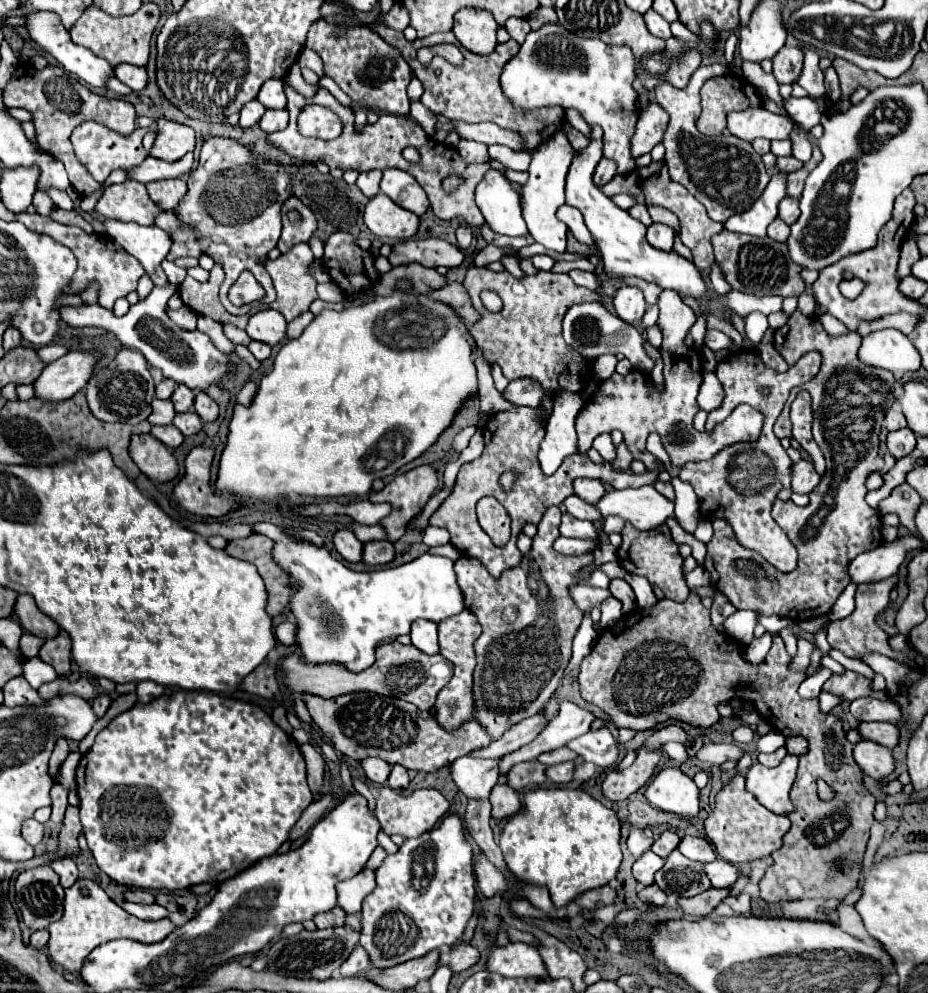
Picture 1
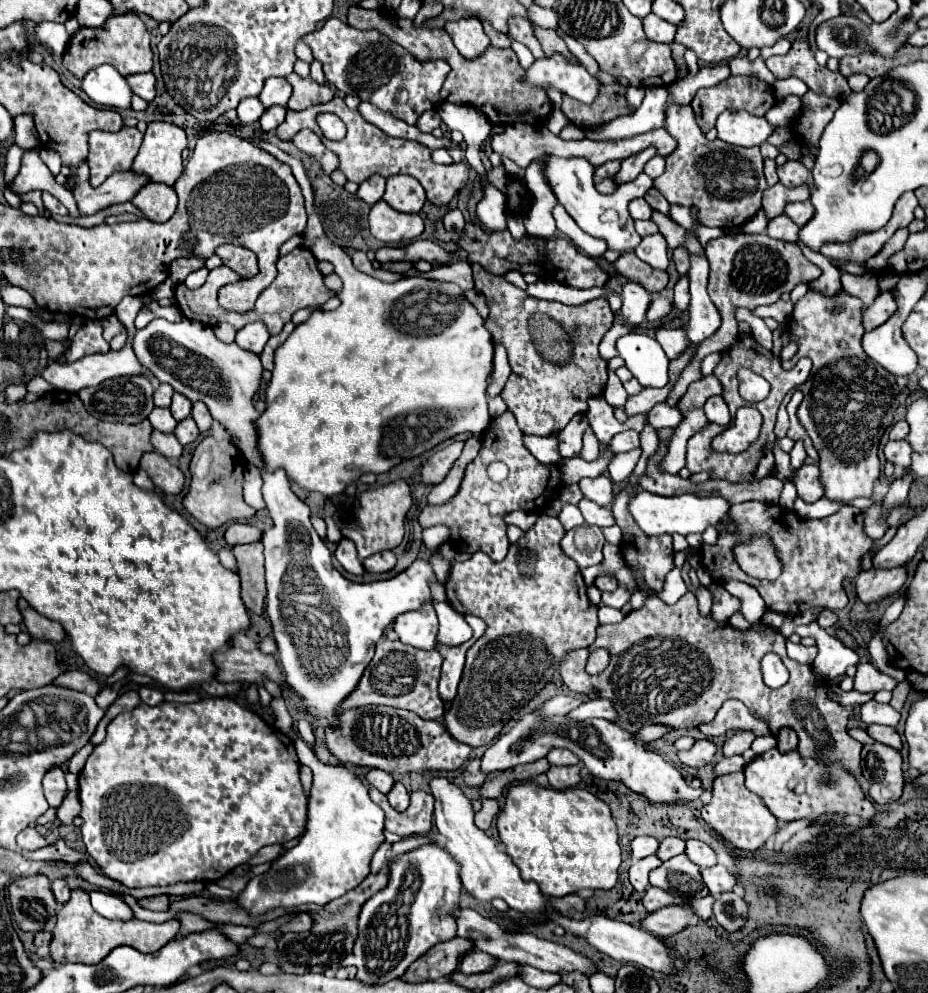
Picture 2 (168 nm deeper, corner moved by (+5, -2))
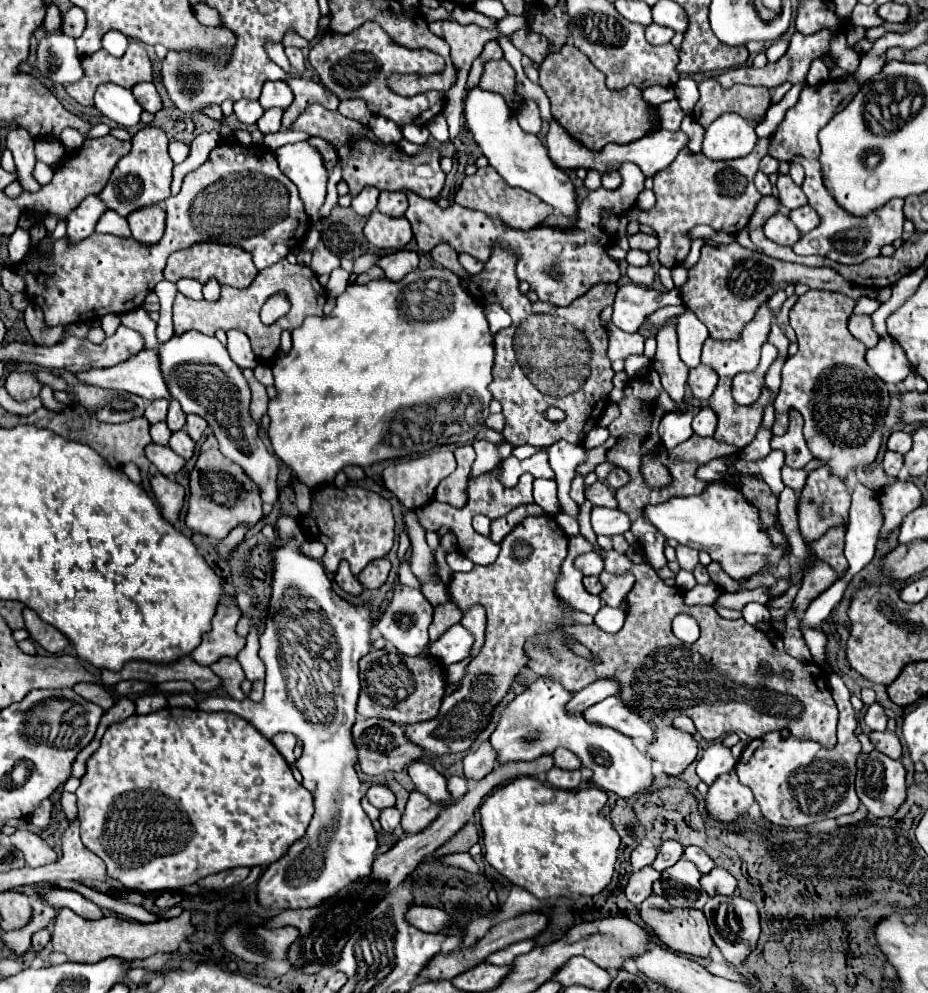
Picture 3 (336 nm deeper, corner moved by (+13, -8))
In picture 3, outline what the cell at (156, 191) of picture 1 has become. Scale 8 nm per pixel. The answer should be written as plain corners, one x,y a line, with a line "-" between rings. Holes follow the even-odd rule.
158,203
152,205
152,207
136,209
128,215
132,235
136,237
136,241
146,243
146,245
152,245
162,237
164,219
166,219
166,213

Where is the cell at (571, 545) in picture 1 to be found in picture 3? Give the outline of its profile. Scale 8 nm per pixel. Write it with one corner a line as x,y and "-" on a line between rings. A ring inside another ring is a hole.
588,551
588,553
582,553
574,559
574,567
578,571
582,571
584,575
600,575
602,569
604,569
604,563
596,553

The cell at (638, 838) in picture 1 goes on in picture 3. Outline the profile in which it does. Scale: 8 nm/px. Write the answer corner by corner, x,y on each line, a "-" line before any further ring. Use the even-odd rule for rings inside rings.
638,845
634,851
632,851
632,857
630,857
630,863
632,863
632,869
638,871
646,865
652,865
652,861
656,859
656,847
646,847
646,845

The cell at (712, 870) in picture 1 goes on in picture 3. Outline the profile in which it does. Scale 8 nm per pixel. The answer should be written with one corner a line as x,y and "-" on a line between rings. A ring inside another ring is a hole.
714,867
710,873
702,875
700,885
708,895
732,895
736,891
736,879
720,867

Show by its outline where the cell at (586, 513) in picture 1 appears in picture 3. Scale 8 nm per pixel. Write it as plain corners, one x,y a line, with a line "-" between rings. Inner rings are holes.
594,507
590,515
590,523
596,535
622,535
630,529
628,515
624,515
620,509
606,509
606,507

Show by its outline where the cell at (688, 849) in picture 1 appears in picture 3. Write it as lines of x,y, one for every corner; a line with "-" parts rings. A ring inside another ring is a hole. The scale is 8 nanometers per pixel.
686,847
684,849
684,859
692,861
700,873
708,873
714,867
714,861
708,857
706,851
702,851
700,847

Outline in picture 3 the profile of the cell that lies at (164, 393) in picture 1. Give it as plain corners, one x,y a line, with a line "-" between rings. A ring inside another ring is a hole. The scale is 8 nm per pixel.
156,399
156,401
150,401
150,403
146,405
144,417
146,417
150,423
164,421
164,419
166,419
166,411
168,411
168,401
166,401
166,399

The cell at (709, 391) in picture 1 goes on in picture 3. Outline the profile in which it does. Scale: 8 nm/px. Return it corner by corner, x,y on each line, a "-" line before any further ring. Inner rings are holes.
704,405
704,407
696,413
696,417
694,417
694,421
692,421
692,429
694,429
694,433
700,435
700,437
712,437
714,431
716,431
716,413
714,413
708,405

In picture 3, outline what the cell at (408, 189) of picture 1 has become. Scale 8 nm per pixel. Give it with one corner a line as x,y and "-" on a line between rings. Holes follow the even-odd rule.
382,191
378,199
378,211
390,217
402,217
408,209
408,197
404,191

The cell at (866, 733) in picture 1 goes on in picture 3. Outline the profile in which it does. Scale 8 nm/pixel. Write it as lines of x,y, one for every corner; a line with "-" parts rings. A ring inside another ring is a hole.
872,731
870,735
870,741
872,741
872,745
880,751
880,753
884,753
884,755
888,755
888,757
892,757
892,759
900,759
900,753
902,753
902,745
900,745
900,741
898,741
898,737
894,735
894,733
878,733
878,731

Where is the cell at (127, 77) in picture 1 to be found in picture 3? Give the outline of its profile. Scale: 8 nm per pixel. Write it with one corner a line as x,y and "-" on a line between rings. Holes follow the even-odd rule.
138,83
130,91
136,97
136,101
142,105
144,111
156,113
156,111
162,109
162,103
160,103
160,97
158,97
158,91
156,91
154,83

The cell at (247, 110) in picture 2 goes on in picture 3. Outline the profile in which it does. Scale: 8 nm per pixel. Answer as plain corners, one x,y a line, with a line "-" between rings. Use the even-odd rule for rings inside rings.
242,99
242,101
234,103
234,115
244,125
254,125
262,117
262,113
264,113
264,109
260,107
258,101
246,101
246,99

